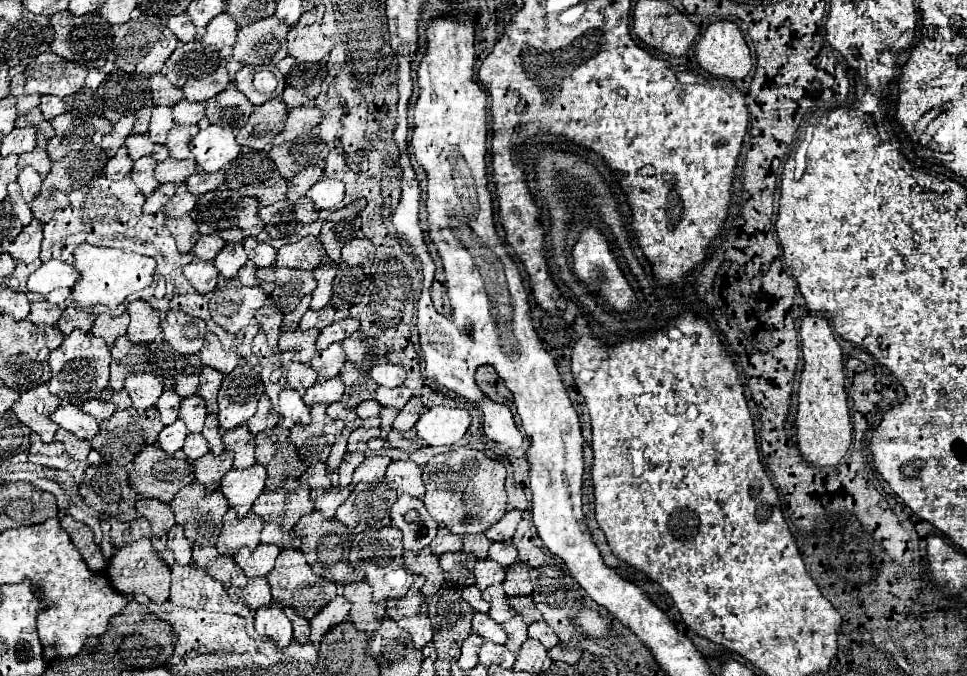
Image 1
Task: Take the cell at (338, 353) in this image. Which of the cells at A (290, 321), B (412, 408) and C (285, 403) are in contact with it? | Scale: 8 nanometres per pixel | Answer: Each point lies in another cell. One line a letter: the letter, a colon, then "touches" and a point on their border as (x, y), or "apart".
A: apart
B: apart
C: apart

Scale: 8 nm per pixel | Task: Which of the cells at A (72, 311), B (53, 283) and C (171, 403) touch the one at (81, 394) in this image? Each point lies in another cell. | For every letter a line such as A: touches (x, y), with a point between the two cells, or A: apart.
A: touches (79, 330)
B: apart
C: apart

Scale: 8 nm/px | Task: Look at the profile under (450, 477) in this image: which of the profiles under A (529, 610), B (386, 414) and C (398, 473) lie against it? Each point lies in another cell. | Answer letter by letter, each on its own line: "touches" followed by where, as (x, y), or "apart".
A: apart
B: apart
C: touches (423, 482)

